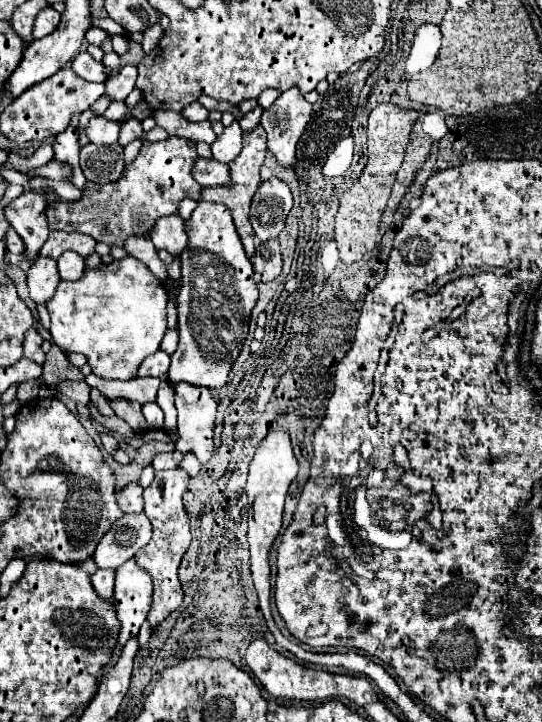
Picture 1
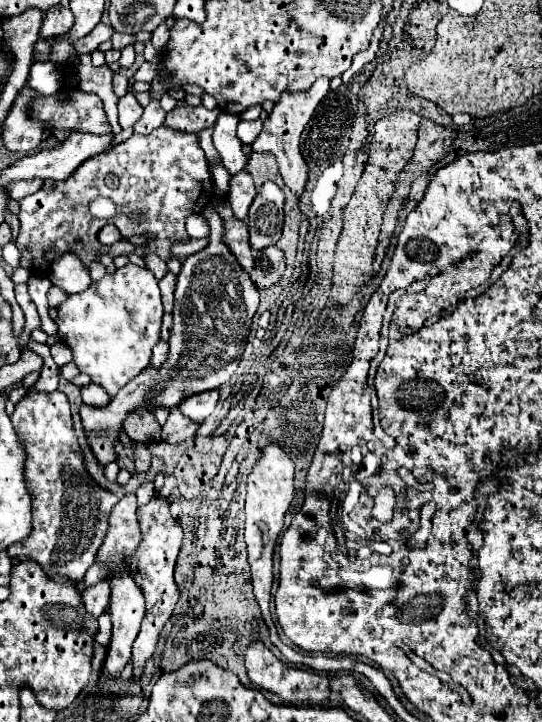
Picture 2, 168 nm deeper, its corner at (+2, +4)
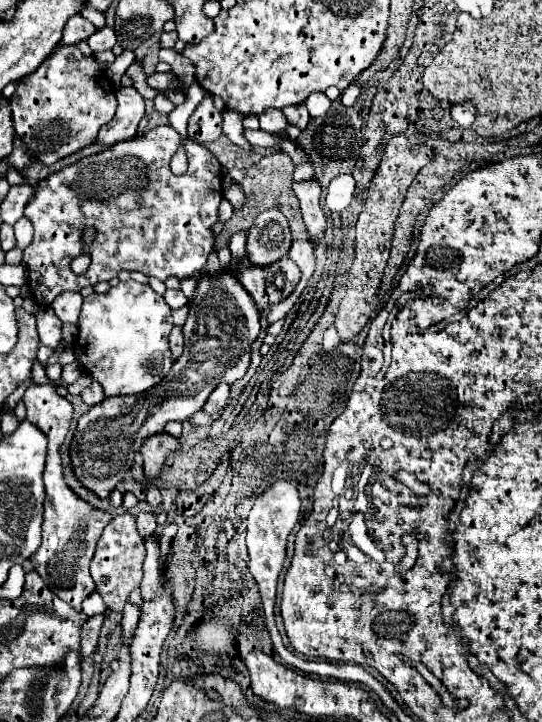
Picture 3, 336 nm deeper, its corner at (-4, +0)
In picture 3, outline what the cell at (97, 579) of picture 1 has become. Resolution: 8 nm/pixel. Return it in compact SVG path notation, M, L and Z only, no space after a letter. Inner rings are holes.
M95 615L95 617L89 617L83 623L83 627L81 627L81 657L83 659L95 653L97 643L99 643L99 631L101 631L103 619L105 619L105 615Z

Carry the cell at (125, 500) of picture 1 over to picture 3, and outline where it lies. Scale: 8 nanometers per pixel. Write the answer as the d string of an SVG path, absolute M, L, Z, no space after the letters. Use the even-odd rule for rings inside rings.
M125 513L117 515L105 529L103 535L97 541L97 551L91 561L91 577L97 585L97 593L103 597L107 609L111 611L123 611L123 605L127 603L129 593L139 587L143 579L143 559L145 559L145 541L137 533L135 517Z

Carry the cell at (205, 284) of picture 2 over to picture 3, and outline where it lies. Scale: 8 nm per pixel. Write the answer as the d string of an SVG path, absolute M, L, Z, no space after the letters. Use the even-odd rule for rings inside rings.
M229 269L217 271L215 277L205 273L199 279L187 323L183 325L185 351L173 363L171 373L151 391L131 397L109 397L81 415L69 445L73 475L81 485L93 491L99 499L107 499L131 469L135 453L147 437L161 433L169 421L185 421L201 411L217 383L225 381L231 385L245 375L251 343L259 331L261 313Z

